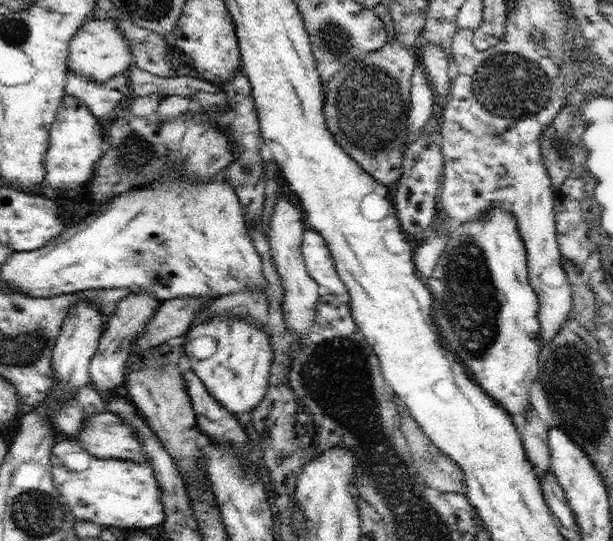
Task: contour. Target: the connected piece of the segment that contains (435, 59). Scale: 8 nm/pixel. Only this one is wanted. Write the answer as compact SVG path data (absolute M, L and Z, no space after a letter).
M428 42L428 44L421 45L422 51L422 66L427 78L434 86L434 92L438 94L436 104L444 107L447 103L444 99L450 92L451 79L448 73L448 56L444 54L444 50L440 48L440 44Z

